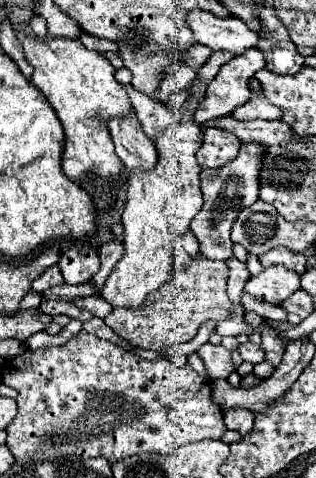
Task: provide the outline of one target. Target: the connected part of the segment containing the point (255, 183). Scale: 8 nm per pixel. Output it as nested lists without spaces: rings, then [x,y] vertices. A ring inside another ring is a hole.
[[[241,144],[239,156],[231,160],[221,170],[203,170],[201,172],[201,192],[203,192],[203,208],[191,222],[191,232],[199,240],[201,254],[209,260],[231,260],[233,258],[233,242],[229,238],[231,226],[239,212],[253,202],[259,200],[259,170],[261,170],[263,146],[257,144]]]

